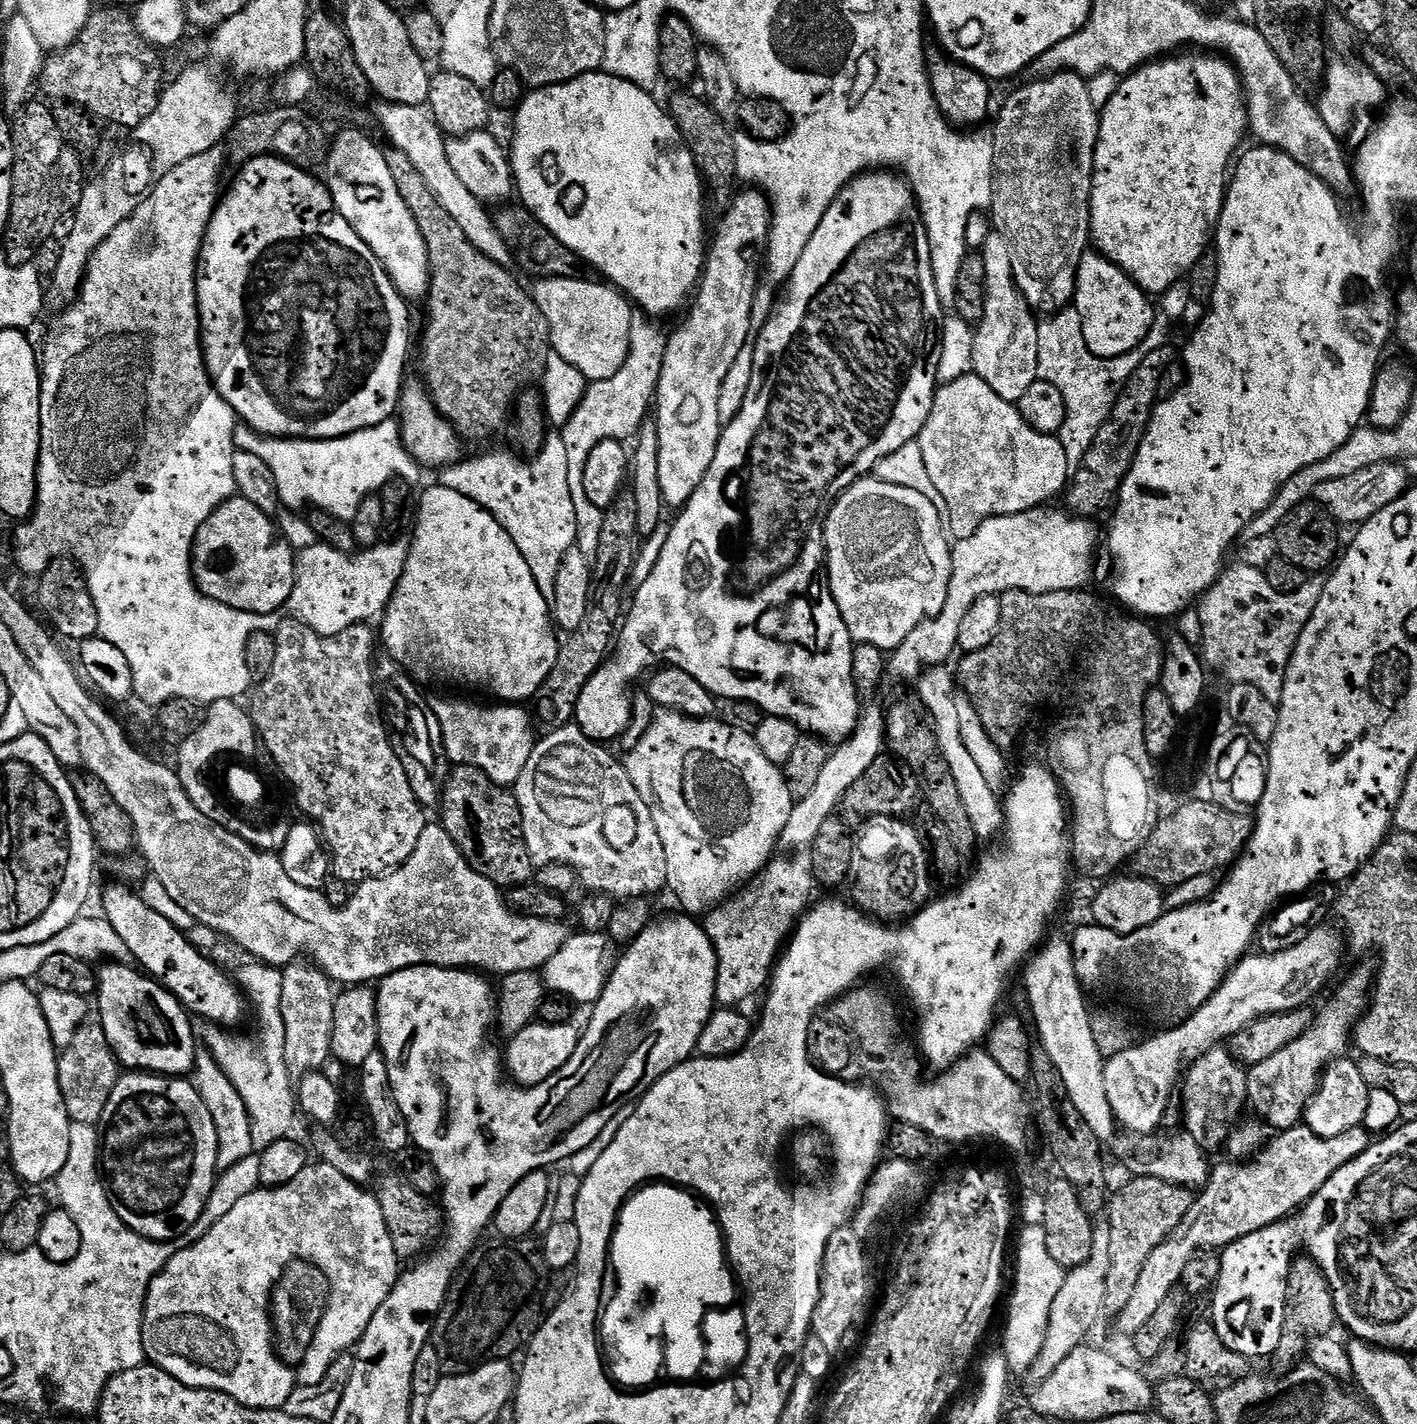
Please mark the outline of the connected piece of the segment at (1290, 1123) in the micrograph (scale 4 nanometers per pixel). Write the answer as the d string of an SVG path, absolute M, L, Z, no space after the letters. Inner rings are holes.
M1360 968L1336 993L1332 1001L1321 1010L1309 1023L1308 1028L1298 1039L1290 1042L1286 1050L1278 1050L1274 1058L1266 1058L1266 1062L1256 1063L1247 1071L1246 1091L1257 1112L1264 1116L1263 1123L1272 1130L1297 1127L1304 1119L1307 1108L1316 1086L1325 1068L1333 1060L1341 1059L1350 1048L1354 1029L1369 1003L1370 993L1374 988L1374 972L1368 968Z

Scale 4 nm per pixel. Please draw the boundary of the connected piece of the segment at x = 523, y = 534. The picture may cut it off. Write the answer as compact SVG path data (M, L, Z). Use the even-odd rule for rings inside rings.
M560 434L545 439L539 452L527 464L508 452L492 452L477 460L465 459L462 468L449 473L448 488L466 494L482 506L514 538L514 546L522 550L528 566L544 597L554 594L554 580L566 550L575 547L576 511L569 487L569 460ZM465 468L465 470L462 470Z

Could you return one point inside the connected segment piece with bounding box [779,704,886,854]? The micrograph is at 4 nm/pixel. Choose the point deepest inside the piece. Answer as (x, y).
(867, 742)

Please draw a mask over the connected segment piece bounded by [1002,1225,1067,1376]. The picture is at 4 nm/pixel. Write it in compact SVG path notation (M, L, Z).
M1027 1225L1023 1230L1024 1232L1018 1246L1018 1260L1016 1262L1016 1292L1010 1300L1008 1320L1004 1330L1004 1345L1002 1345L1002 1351L1007 1358L1011 1373L1016 1376L1029 1373L1032 1364L1039 1356L1042 1346L1044 1346L1044 1340L1046 1340L1052 1303L1062 1286L1064 1286L1067 1275L1067 1269L1062 1268L1058 1262L1055 1262L1050 1254L1050 1250L1048 1250L1044 1226Z

